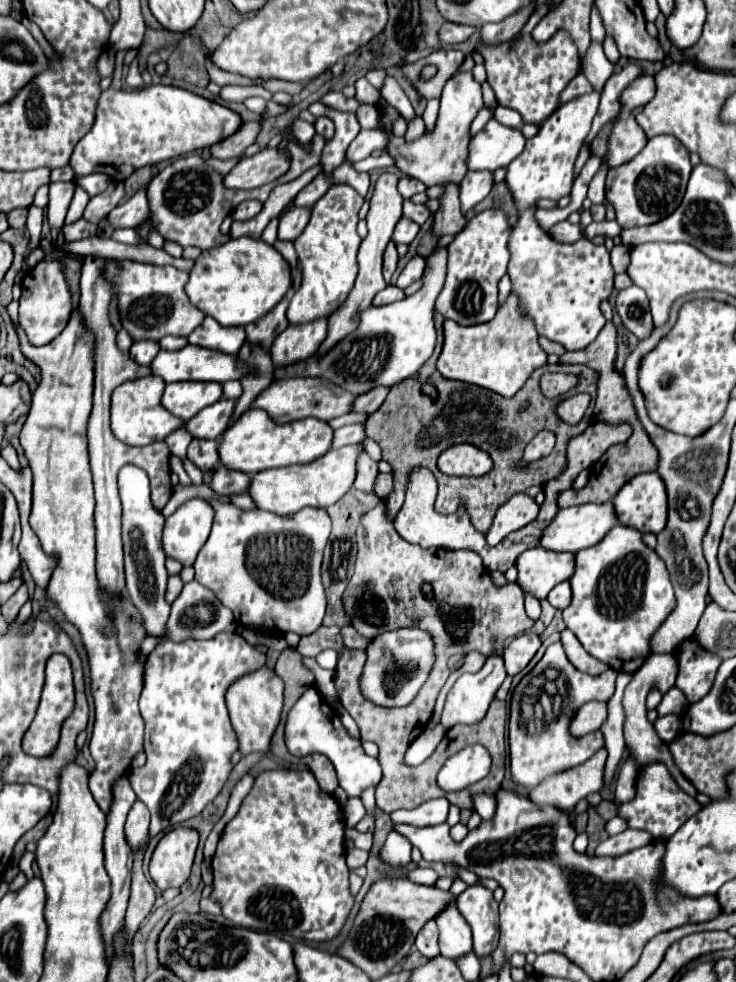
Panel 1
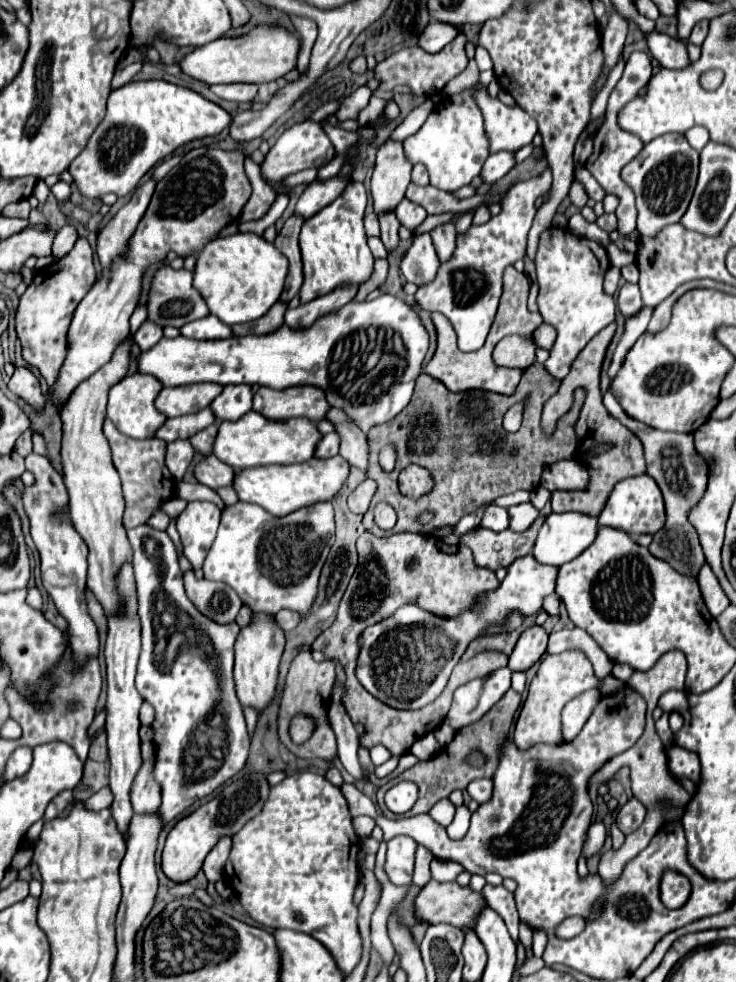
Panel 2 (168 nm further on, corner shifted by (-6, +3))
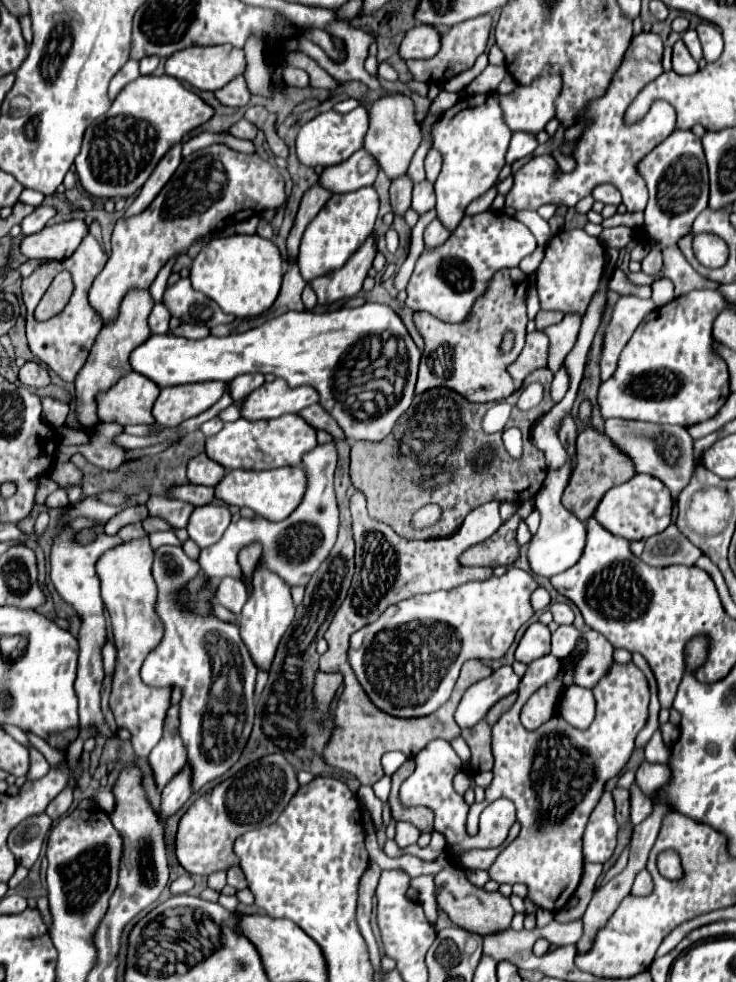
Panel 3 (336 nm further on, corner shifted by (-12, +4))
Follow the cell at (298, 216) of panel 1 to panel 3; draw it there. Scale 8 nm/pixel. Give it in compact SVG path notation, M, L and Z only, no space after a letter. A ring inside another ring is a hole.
M359 149L347 161L327 167L319 175L319 183L329 193L349 193L373 185L377 171L377 161L365 149Z

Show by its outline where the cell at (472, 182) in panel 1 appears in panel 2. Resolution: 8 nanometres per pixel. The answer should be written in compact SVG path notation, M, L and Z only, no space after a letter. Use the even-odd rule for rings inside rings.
M495 152L489 154L485 166L483 166L483 180L487 184L495 184L499 178L503 178L511 168L515 166L515 154L513 152Z

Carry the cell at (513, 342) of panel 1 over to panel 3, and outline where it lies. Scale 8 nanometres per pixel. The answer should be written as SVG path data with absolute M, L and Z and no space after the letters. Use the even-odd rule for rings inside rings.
M519 267L501 269L493 275L485 297L475 303L473 315L465 319L465 323L445 323L435 319L427 311L415 313L415 325L425 339L425 349L419 367L419 379L415 393L427 391L429 387L449 387L475 403L499 401L513 393L513 379L505 377L505 367L515 361L525 343L525 327L527 327L527 275ZM505 333L513 333L515 341L509 353L501 349L501 341ZM451 359L451 373L449 373Z

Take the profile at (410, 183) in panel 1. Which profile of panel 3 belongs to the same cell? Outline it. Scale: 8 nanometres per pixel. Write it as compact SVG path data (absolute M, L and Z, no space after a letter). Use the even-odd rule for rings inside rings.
M431 149L431 151L427 153L427 157L425 157L425 173L427 173L427 181L433 181L433 183L435 183L439 171L441 171L441 155L437 155L437 151Z

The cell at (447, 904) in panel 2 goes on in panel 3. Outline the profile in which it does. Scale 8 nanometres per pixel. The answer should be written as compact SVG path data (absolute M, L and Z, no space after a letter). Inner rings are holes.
M445 867L443 871L439 871L435 875L435 897L437 897L437 905L449 915L449 919L455 925L459 925L467 931L479 933L479 935L487 935L489 931L509 929L509 923L515 915L515 911L505 895L501 895L499 891L489 893L481 887L475 887L473 883L469 883L465 873L455 867Z

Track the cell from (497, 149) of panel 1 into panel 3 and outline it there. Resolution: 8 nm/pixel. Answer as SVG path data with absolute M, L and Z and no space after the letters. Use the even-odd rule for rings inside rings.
M559 75L537 79L529 87L517 85L513 93L499 95L503 119L511 131L537 135L555 117L553 101L561 91Z

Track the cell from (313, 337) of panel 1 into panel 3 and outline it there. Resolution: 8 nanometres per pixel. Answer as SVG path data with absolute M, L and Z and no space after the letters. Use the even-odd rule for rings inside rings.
M373 233L367 243L361 245L361 251L345 263L337 275L329 275L329 279L315 279L311 283L313 291L317 293L317 305L331 305L339 299L355 297L363 289L363 281L367 277L367 271L375 259L377 253L377 235Z

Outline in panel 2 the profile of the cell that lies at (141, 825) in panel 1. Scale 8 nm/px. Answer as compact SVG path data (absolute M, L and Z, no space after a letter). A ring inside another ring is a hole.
M155 758L143 760L135 784L131 786L131 804L135 812L153 812L161 804L159 784L155 784L155 776L151 776L151 764L155 764Z

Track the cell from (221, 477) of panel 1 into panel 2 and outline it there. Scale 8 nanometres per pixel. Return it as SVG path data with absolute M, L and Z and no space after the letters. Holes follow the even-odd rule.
M213 454L205 456L197 466L195 466L195 478L197 482L217 490L223 486L231 486L235 478L235 470L221 460L217 460Z

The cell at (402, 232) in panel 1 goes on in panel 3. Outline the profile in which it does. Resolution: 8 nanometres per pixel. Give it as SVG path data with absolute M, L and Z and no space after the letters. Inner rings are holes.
M425 181L419 183L417 187L413 187L413 203L411 209L417 211L419 215L435 209L435 193L433 193L433 183Z

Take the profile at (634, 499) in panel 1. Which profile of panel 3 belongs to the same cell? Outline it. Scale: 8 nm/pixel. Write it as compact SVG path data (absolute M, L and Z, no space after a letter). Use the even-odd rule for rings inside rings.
M635 475L627 483L617 485L609 493L605 493L595 511L595 519L617 537L635 541L635 539L649 539L651 535L661 533L671 523L671 513L673 513L673 501L669 497L667 487L655 477Z

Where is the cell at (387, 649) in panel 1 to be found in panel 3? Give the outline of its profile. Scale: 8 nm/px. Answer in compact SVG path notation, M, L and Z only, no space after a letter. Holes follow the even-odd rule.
M511 567L503 577L491 577L487 581L473 581L453 591L435 591L427 595L415 595L389 607L375 623L359 629L351 635L349 663L363 685L369 699L385 713L397 717L423 717L439 709L453 691L459 677L459 669L469 659L497 659L507 653L515 633L533 617L531 593L539 587L529 571Z

